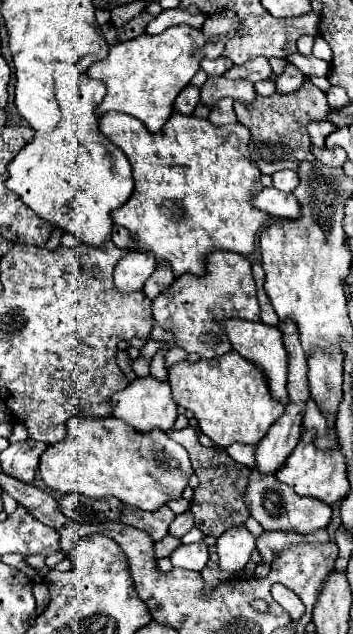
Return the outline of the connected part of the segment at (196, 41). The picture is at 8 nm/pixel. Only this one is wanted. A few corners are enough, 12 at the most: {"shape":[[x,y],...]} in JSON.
{"shape":[[177,25],[115,43],[87,69],[151,133],[199,71],[207,39]]}

